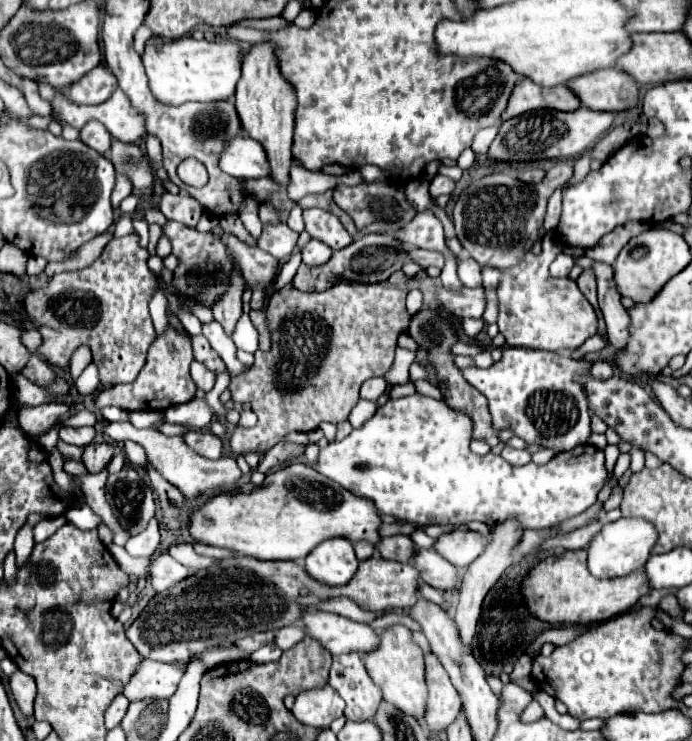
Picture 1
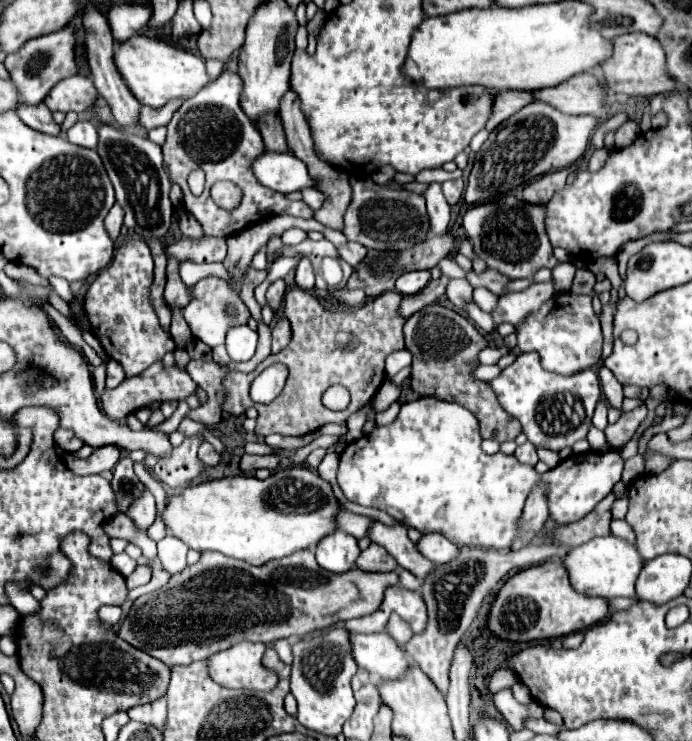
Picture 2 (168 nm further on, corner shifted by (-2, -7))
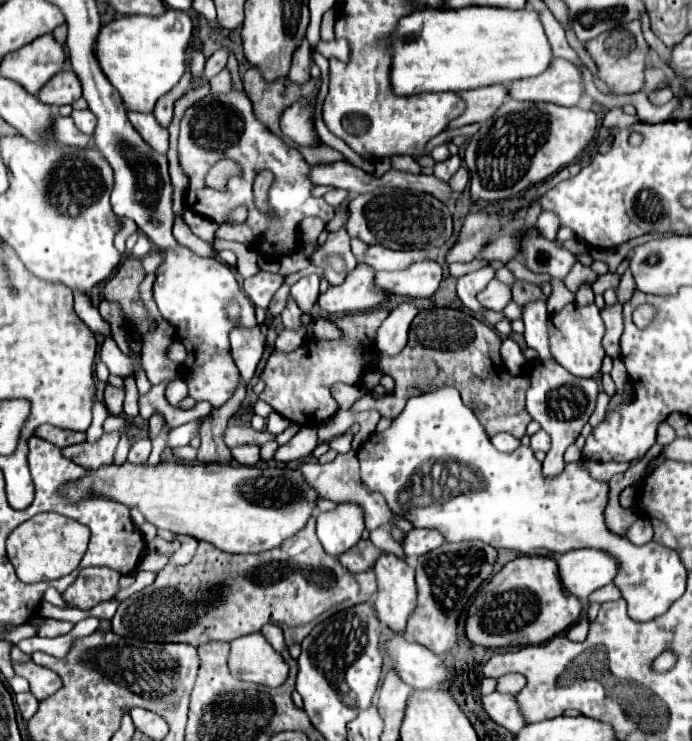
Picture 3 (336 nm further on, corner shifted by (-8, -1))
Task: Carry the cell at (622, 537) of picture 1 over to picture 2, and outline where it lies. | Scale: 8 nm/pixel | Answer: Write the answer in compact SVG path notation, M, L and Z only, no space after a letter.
M608 534L572 548L564 560L564 566L570 574L572 586L584 594L604 596L604 598L614 598L614 596L636 598L636 580L644 566L644 560L636 544L618 538L614 534Z

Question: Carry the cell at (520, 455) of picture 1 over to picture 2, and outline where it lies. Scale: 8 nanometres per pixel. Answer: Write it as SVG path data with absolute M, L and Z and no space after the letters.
M526 442L526 444L518 446L518 448L516 448L516 452L514 452L514 456L516 456L516 460L518 460L518 462L528 464L528 466L534 466L534 464L538 462L536 450L534 450L534 446L532 446L530 442Z

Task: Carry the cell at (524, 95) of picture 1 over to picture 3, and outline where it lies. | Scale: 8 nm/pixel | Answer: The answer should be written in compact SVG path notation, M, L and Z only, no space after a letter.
M502 84L458 92L458 96L466 102L466 110L462 112L462 116L450 122L449 129L460 128L474 122L486 122L500 108L500 104L508 98L506 86Z

